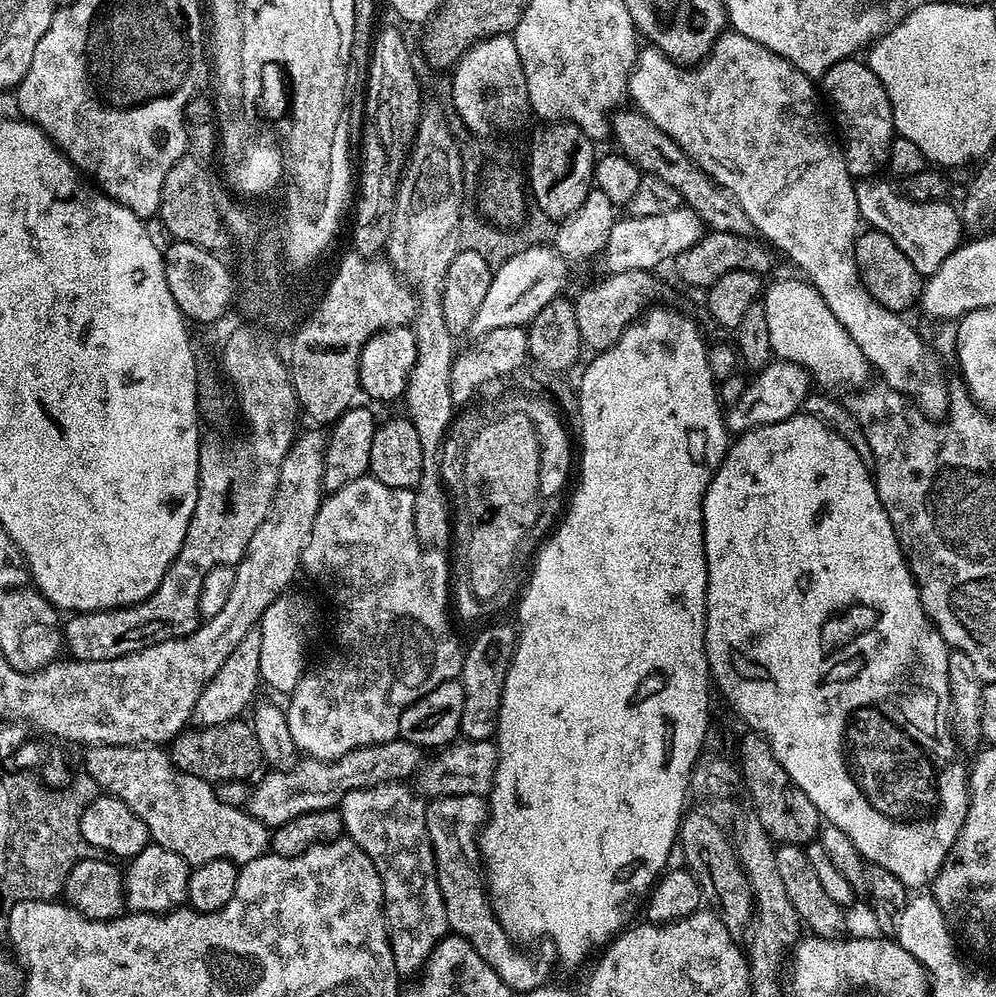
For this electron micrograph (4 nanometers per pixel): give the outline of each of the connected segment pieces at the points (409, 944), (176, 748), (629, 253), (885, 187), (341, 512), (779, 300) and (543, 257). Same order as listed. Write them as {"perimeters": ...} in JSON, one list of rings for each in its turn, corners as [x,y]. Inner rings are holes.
{"perimeters":[[[[404,782],[352,789],[338,805],[347,839],[353,840],[378,870],[392,957],[404,978],[423,969],[438,941],[450,932],[442,890],[438,890],[434,850],[426,830],[427,809],[425,797]]],[[[237,718],[196,730],[200,732],[192,731],[181,732],[170,744],[172,760],[186,774],[194,774],[194,778],[202,778],[215,786],[230,780],[247,781],[262,768],[258,738],[254,738],[254,730],[247,719]]],[[[687,206],[669,210],[666,214],[651,215],[650,217],[634,217],[625,215],[617,219],[616,225],[610,230],[610,238],[602,253],[602,261],[608,267],[609,273],[625,272],[635,268],[656,270],[659,264],[675,261],[682,250],[690,250],[694,242],[704,236],[706,225],[702,218]]],[[[865,178],[856,184],[856,197],[858,198],[861,221],[869,229],[886,234],[886,238],[890,238],[890,242],[894,242],[894,246],[898,246],[898,250],[902,250],[902,254],[906,254],[906,258],[910,258],[910,266],[914,266],[914,270],[918,270],[920,277],[932,276],[938,270],[938,266],[942,266],[942,262],[946,262],[948,255],[954,249],[959,248],[965,239],[966,229],[963,220],[960,219],[959,211],[955,207],[951,208],[951,203],[943,200],[938,202],[912,200],[904,195],[897,185],[895,188],[890,181],[878,179]]],[[[369,474],[367,476],[363,476],[362,478],[358,478],[354,482],[350,482],[346,486],[342,486],[342,490],[338,490],[337,492],[330,492],[325,495],[324,499],[320,501],[320,509],[318,510],[318,514],[314,518],[314,530],[310,534],[310,538],[306,542],[306,546],[304,547],[304,553],[300,555],[300,563],[302,565],[303,571],[306,573],[308,571],[308,576],[312,580],[321,580],[324,583],[324,592],[326,595],[332,599],[332,604],[337,608],[336,616],[340,621],[336,624],[336,653],[333,654],[332,657],[329,658],[328,661],[325,662],[321,668],[316,668],[313,670],[305,671],[304,676],[298,682],[298,686],[295,690],[290,693],[287,697],[288,704],[286,703],[286,715],[288,718],[288,725],[290,726],[290,734],[294,738],[294,742],[296,743],[297,749],[305,757],[316,757],[319,760],[331,761],[336,760],[340,756],[344,756],[348,751],[354,751],[354,749],[364,748],[365,746],[369,746],[371,744],[380,744],[386,741],[390,741],[395,739],[399,735],[400,731],[400,722],[401,716],[405,712],[406,706],[410,706],[414,703],[418,698],[422,698],[422,694],[430,694],[430,690],[434,690],[434,686],[442,686],[442,682],[446,682],[447,680],[454,680],[459,677],[460,667],[462,666],[462,662],[464,661],[464,652],[462,651],[462,644],[460,648],[460,640],[458,637],[452,633],[452,624],[448,621],[448,610],[450,612],[450,560],[447,555],[444,556],[440,553],[441,549],[436,546],[428,546],[421,544],[420,539],[418,538],[418,534],[414,528],[414,498],[416,497],[415,491],[406,489],[406,488],[391,488],[390,486],[386,486],[382,482],[378,482],[376,477]]],[[[778,280],[765,287],[762,303],[766,310],[773,355],[777,359],[802,365],[813,381],[827,391],[839,392],[844,388],[854,392],[865,387],[872,375],[868,359],[816,288],[808,281],[800,280]]],[[[542,244],[522,250],[503,261],[493,271],[490,290],[486,290],[486,299],[482,301],[478,314],[474,314],[471,335],[483,338],[499,328],[519,328],[531,324],[542,306],[563,293],[560,291],[568,284],[568,268],[569,261],[555,247]]]]}

